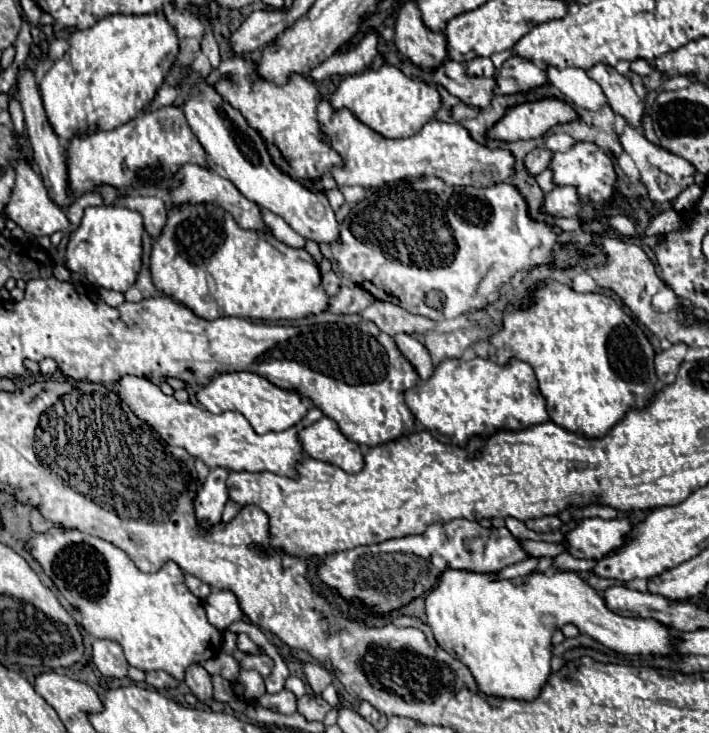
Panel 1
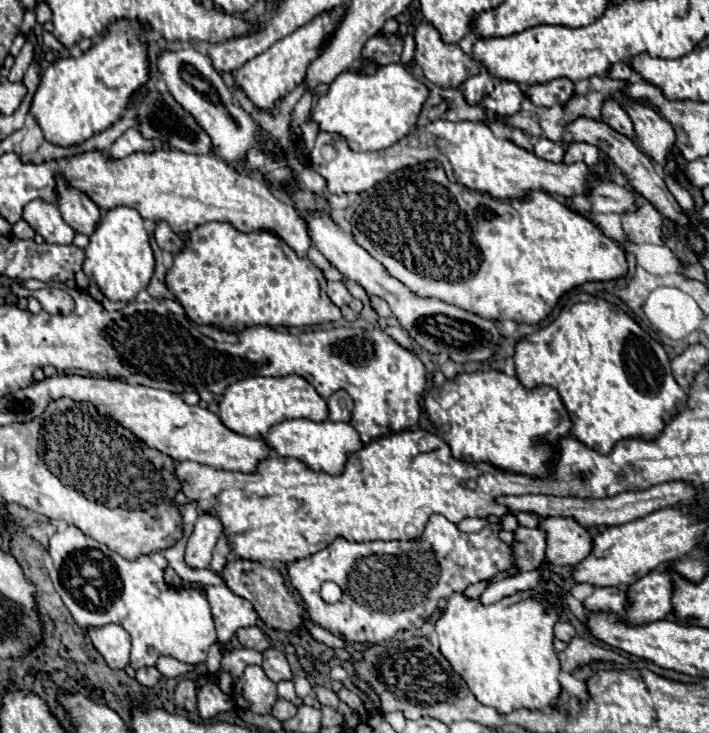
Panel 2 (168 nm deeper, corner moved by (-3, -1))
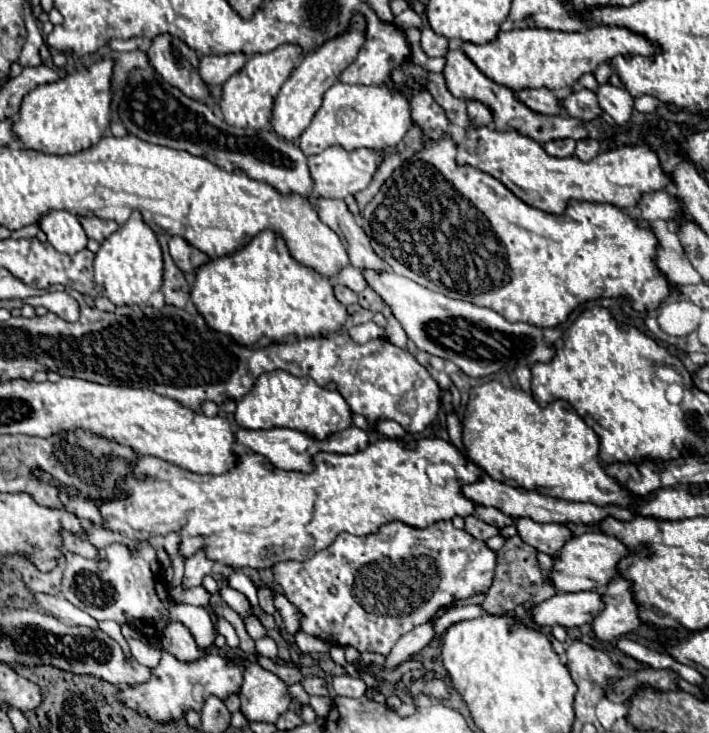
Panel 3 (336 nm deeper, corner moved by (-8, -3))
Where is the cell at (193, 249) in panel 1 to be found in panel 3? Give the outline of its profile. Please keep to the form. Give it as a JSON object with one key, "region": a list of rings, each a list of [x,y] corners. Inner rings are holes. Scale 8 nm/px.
{"region":[[[261,231],[255,235],[249,245],[241,247],[239,251],[223,257],[209,259],[195,271],[195,281],[191,287],[191,301],[195,303],[197,311],[203,315],[205,323],[235,339],[239,345],[245,347],[265,347],[273,341],[283,341],[287,335],[321,335],[339,331],[345,327],[347,311],[337,303],[333,295],[333,283],[319,275],[317,271],[301,265],[289,253],[283,237],[273,231]]]}

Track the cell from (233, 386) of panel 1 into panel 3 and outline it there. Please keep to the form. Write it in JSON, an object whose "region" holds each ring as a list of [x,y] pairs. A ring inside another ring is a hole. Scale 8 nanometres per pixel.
{"region":[[[271,371],[261,375],[253,389],[237,403],[235,421],[243,429],[291,427],[305,431],[315,439],[325,439],[333,431],[339,431],[339,427],[351,425],[351,409],[339,391],[323,389],[311,377],[295,377],[287,371]]]}

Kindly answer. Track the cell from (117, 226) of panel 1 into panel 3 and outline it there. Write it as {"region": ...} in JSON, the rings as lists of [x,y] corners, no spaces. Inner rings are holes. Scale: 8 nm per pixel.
{"region":[[[137,211],[131,213],[129,221],[111,233],[95,253],[93,261],[95,281],[101,283],[103,295],[113,305],[141,305],[147,303],[151,293],[159,291],[163,281],[163,257],[155,233],[145,225]]]}

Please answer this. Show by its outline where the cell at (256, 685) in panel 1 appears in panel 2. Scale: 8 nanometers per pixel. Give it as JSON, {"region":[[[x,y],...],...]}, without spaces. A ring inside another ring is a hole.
{"region":[[[248,665],[248,669],[244,669],[244,675],[234,683],[232,695],[238,705],[258,715],[268,715],[278,699],[276,683],[272,683],[258,665]]]}

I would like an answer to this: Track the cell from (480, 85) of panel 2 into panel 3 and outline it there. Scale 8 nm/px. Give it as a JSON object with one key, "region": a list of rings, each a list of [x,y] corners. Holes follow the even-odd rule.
{"region":[[[469,99],[469,101],[467,101],[467,111],[469,111],[469,117],[473,119],[475,125],[485,125],[485,127],[489,127],[489,129],[495,127],[493,113],[491,113],[491,109],[489,109],[485,103]]]}

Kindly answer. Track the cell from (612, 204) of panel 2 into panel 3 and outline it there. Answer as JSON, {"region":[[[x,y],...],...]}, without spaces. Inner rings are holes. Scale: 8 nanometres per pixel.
{"region":[[[653,191],[645,193],[641,201],[637,203],[637,209],[641,211],[641,217],[645,221],[657,221],[657,219],[673,219],[677,211],[681,209],[681,201],[675,199],[669,191]]]}

